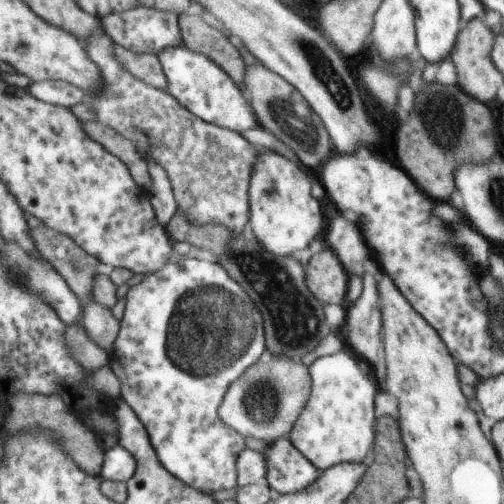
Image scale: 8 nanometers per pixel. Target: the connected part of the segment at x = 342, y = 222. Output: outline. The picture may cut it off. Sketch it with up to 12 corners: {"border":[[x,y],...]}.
{"border":[[333,220],[327,245],[342,265],[363,276],[369,258],[358,222]]}

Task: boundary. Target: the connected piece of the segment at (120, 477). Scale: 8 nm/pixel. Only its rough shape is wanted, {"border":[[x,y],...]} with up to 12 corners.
{"border":[[121,444],[106,450],[99,475],[127,483],[137,472],[136,456]]}

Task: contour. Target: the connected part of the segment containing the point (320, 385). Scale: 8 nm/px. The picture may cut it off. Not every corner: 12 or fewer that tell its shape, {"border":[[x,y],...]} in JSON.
{"border":[[341,352],[310,366],[291,442],[320,472],[367,462],[375,382]]}

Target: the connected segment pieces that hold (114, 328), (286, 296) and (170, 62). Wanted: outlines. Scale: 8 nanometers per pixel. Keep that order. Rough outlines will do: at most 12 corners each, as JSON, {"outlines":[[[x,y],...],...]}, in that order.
{"outlines":[[[91,302],[81,323],[89,338],[113,352],[120,333],[106,306]],[[177,207],[179,242],[210,250],[247,288],[268,349],[300,361],[331,334],[303,263],[253,231],[193,224]],[[207,55],[158,57],[168,92],[195,116],[238,133],[261,125],[244,90]]]}

